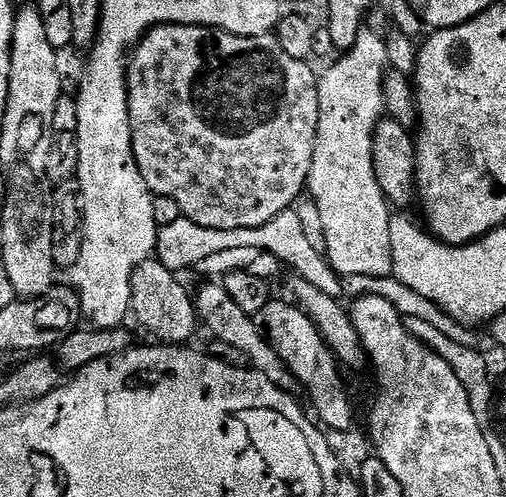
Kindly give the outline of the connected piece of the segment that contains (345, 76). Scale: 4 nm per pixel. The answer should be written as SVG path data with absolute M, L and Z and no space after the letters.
M363 29L355 41L355 45L340 56L334 67L320 76L317 92L319 93L319 129L315 137L315 157L311 165L307 191L312 196L315 205L319 207L323 217L323 227L327 237L327 261L344 277L341 283L342 291L348 298L361 298L365 295L383 297L390 301L399 315L403 317L415 316L430 323L438 331L447 335L455 343L476 348L477 335L474 328L467 326L460 320L453 319L440 307L422 294L416 293L410 286L393 276L393 254L391 253L391 229L389 228L390 204L381 192L379 181L375 177L373 164L373 134L377 122L386 114L385 98L383 97L383 81L389 67L385 40L374 31Z

